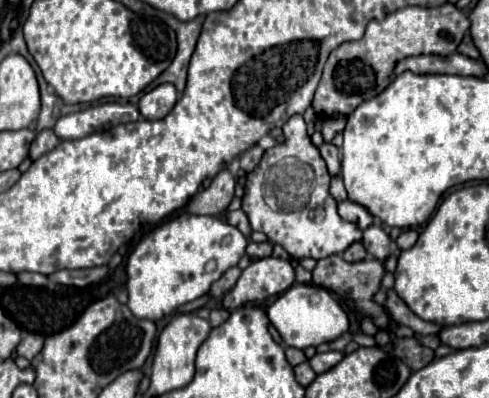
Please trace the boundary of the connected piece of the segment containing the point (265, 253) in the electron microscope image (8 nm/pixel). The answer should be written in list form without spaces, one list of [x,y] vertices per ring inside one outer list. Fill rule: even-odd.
[[[250,241],[246,253],[248,253],[248,257],[252,257],[252,259],[270,257],[270,255],[272,255],[272,243],[254,243],[254,241]]]

